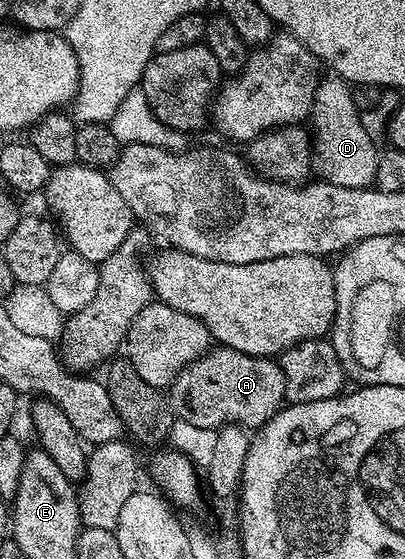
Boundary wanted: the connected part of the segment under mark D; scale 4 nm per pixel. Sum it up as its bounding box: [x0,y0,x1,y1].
[312,75,379,189]

